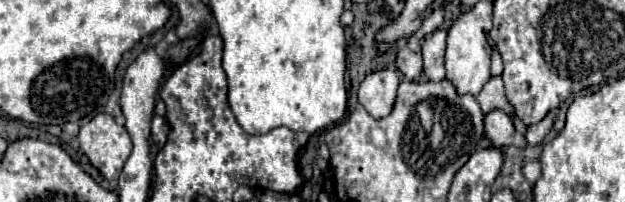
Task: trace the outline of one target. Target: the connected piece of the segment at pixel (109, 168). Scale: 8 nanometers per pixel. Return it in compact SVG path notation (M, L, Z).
M98 114L88 124L84 124L80 128L78 142L80 142L80 150L102 172L102 176L106 180L116 180L120 176L120 172L124 168L124 162L128 160L128 156L132 152L132 142L130 142L130 136L128 136L126 128L118 126L110 114Z

